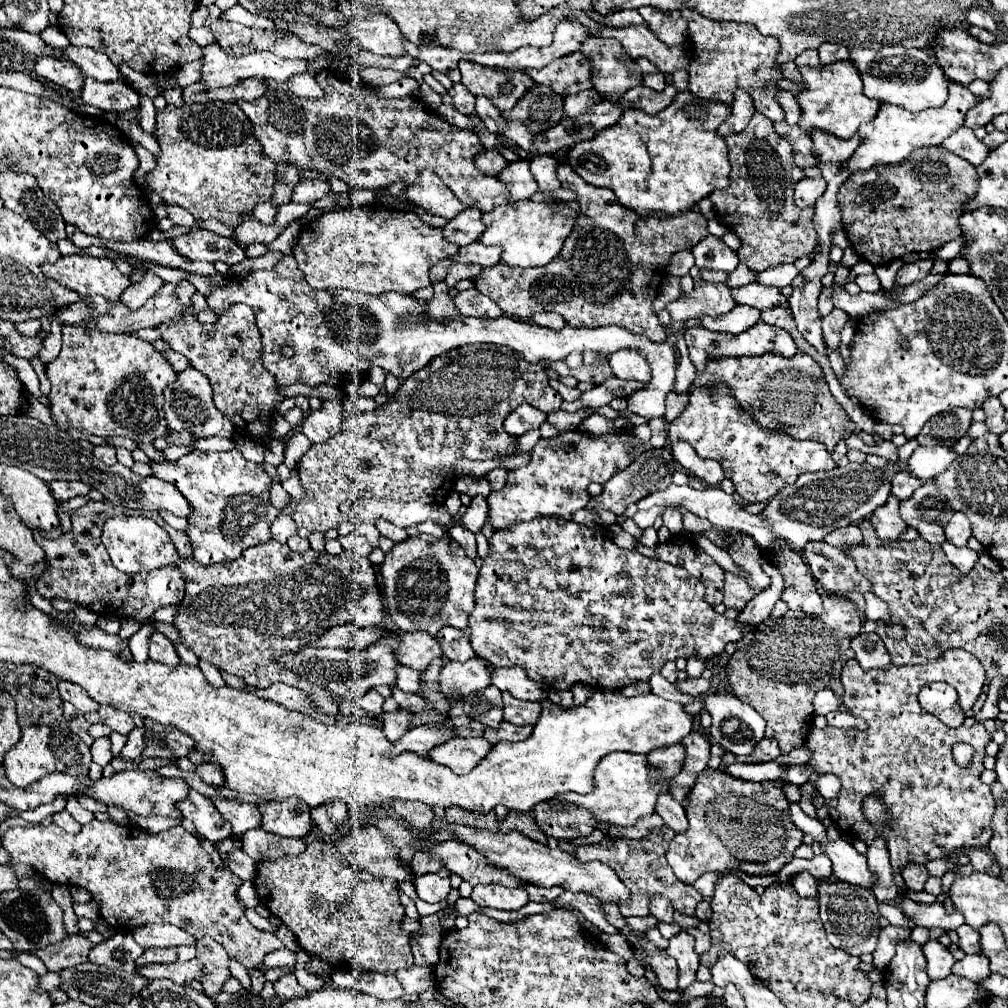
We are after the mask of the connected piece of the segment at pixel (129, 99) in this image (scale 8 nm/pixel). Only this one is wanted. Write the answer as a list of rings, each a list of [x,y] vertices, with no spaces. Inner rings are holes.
[[[87,78],[83,84],[81,98],[85,104],[95,106],[103,112],[125,112],[139,106],[139,94],[127,82],[103,84],[99,80]]]

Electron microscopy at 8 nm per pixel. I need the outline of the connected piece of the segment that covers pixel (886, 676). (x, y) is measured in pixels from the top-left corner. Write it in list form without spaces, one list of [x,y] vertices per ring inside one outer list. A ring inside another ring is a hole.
[[[959,648],[947,650],[943,656],[929,660],[927,664],[915,664],[915,666],[891,666],[883,670],[871,670],[863,672],[857,664],[857,660],[849,660],[843,666],[841,672],[841,682],[845,686],[843,694],[843,704],[851,710],[853,716],[859,716],[867,722],[867,730],[839,730],[839,728],[811,728],[807,736],[807,748],[811,750],[809,766],[817,776],[825,774],[835,774],[841,780],[841,790],[839,794],[829,800],[827,810],[829,816],[835,824],[835,828],[845,834],[851,842],[863,840],[867,846],[871,846],[873,840],[883,838],[887,842],[887,850],[891,856],[891,866],[893,872],[899,874],[907,864],[927,864],[929,860],[935,858],[947,858],[955,852],[967,852],[971,848],[987,848],[993,832],[991,832],[991,816],[995,810],[995,800],[991,794],[991,788],[981,782],[981,772],[985,770],[983,766],[983,756],[985,756],[985,746],[991,740],[991,734],[985,730],[985,726],[975,724],[971,728],[959,726],[959,728],[949,728],[945,726],[937,716],[925,712],[919,702],[917,694],[919,690],[929,684],[929,682],[944,682],[956,689],[959,695],[959,703],[962,709],[972,709],[977,697],[982,693],[985,683],[985,670],[979,664],[979,660]],[[957,742],[967,742],[975,748],[975,756],[969,768],[959,768],[953,762],[951,746]],[[881,792],[883,800],[895,816],[895,824],[889,830],[879,832],[877,828],[871,826],[871,822],[865,820],[861,812],[861,802],[867,794]]]

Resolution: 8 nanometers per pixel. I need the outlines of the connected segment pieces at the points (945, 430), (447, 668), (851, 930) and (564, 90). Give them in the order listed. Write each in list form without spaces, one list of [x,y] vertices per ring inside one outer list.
[[[955,408],[951,412],[943,412],[939,416],[933,416],[923,430],[917,436],[917,442],[921,446],[955,446],[955,442],[967,434],[967,430],[973,424],[973,410],[969,408]]]
[[[475,656],[467,662],[449,660],[441,668],[441,676],[439,676],[441,692],[447,696],[447,692],[451,692],[451,688],[455,688],[455,692],[463,692],[463,696],[467,696],[471,692],[483,690],[491,684],[493,670],[495,670],[495,666],[479,656]]]
[[[819,882],[819,906],[821,906],[821,922],[827,930],[827,938],[833,946],[853,954],[861,956],[875,950],[877,934],[881,930],[879,926],[879,908],[873,892],[869,888],[861,888],[857,884],[843,884],[843,882]]]
[[[579,52],[561,56],[541,70],[529,68],[525,70],[525,74],[533,78],[537,84],[549,86],[555,94],[561,96],[573,96],[577,92],[591,88],[591,66]]]

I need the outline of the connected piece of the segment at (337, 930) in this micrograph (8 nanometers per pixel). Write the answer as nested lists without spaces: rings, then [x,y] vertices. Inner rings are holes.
[[[313,840],[313,842],[307,842],[307,848],[305,852],[297,854],[297,856],[283,856],[283,858],[267,858],[267,860],[261,860],[255,864],[257,868],[257,876],[255,876],[255,888],[257,888],[257,894],[259,894],[259,900],[261,904],[267,906],[267,910],[277,916],[297,938],[299,946],[303,950],[307,950],[309,954],[315,954],[319,958],[325,958],[333,970],[355,970],[355,972],[365,972],[365,970],[373,970],[373,972],[385,972],[385,974],[395,974],[399,968],[409,968],[413,966],[413,954],[411,954],[411,936],[401,928],[401,922],[405,918],[405,910],[401,906],[401,892],[397,888],[397,882],[395,880],[387,880],[387,878],[377,878],[377,876],[371,876],[367,872],[355,872],[355,868],[351,868],[350,864],[345,860],[344,856],[340,854],[333,844],[326,842],[319,842],[319,840]]]

